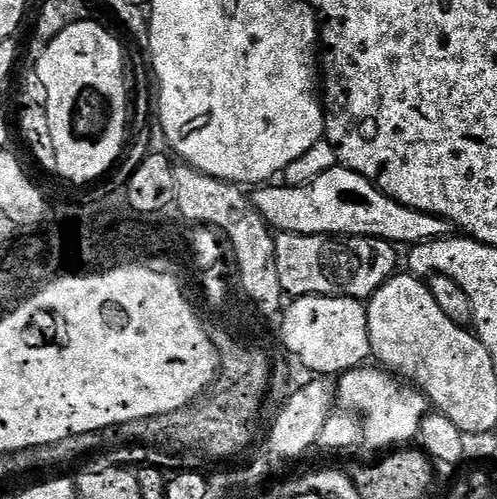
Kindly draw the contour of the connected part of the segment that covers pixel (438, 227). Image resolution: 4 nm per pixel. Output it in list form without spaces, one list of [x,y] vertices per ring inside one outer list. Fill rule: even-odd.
[[[341,165],[333,167],[328,173],[320,173],[316,181],[299,187],[287,187],[285,185],[262,185],[253,192],[254,207],[264,217],[264,221],[278,233],[300,233],[301,235],[367,235],[377,239],[386,239],[395,245],[413,245],[423,243],[429,239],[443,239],[451,234],[451,224],[441,219],[439,215],[429,215],[423,211],[417,211],[411,207],[405,207],[388,197],[379,189],[373,187],[364,177],[357,175],[355,171],[349,171]]]

